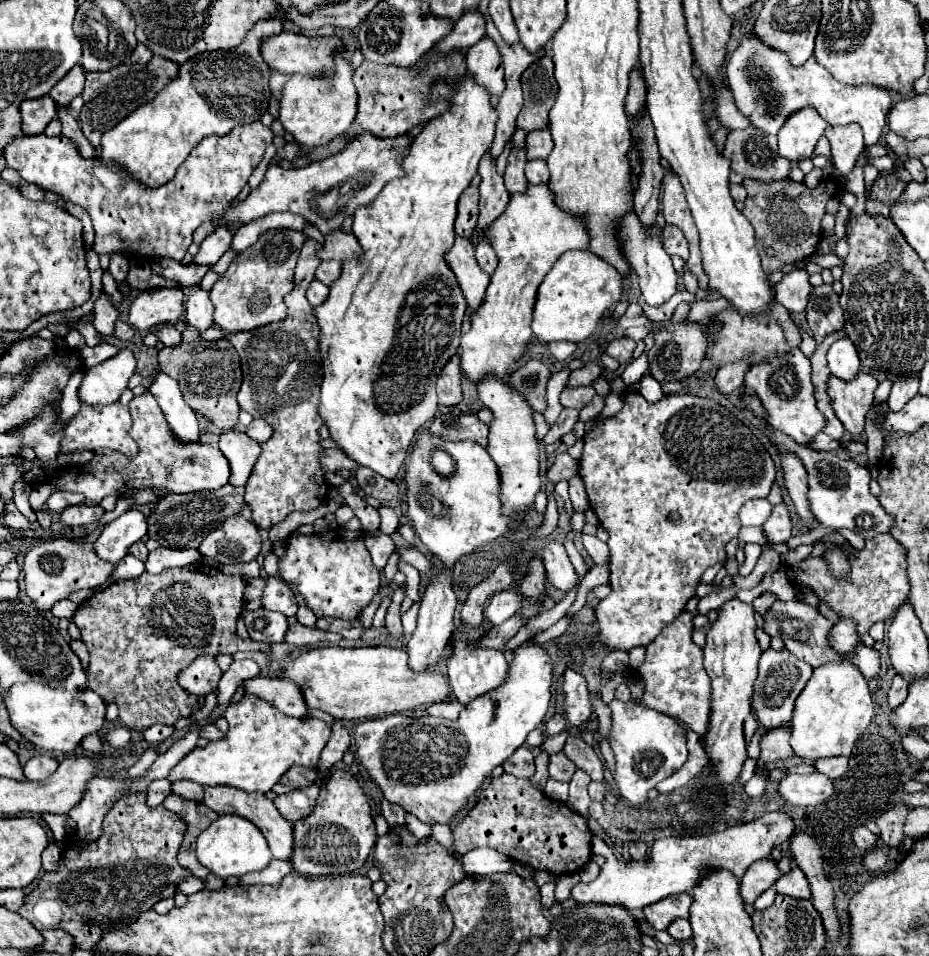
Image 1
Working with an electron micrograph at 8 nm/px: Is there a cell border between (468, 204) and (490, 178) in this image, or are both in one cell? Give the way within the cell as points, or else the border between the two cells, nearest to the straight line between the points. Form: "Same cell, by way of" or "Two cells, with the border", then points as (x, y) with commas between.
Two cells, with the border (469, 238), (473, 234), (479, 216), (480, 193), (478, 188)

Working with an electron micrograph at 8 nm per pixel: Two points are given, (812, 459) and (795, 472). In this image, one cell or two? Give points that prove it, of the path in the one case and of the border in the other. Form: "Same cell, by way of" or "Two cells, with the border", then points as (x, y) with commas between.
Two cells, with the border (782, 451), (795, 454), (801, 460), (801, 463), (804, 465), (804, 468), (806, 468), (808, 481), (807, 499), (817, 524)

